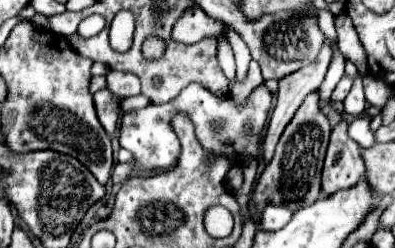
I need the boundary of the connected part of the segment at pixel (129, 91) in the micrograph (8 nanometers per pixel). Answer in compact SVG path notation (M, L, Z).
M110 70L106 74L106 78L108 78L106 88L118 98L140 94L140 80L130 72L114 72L114 70Z

